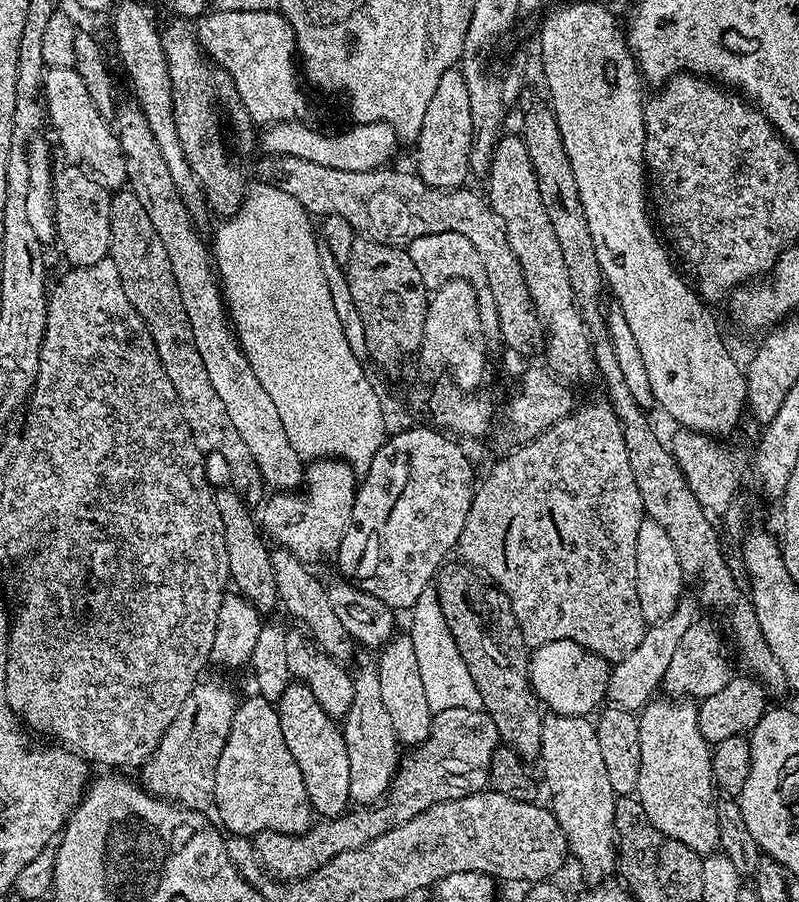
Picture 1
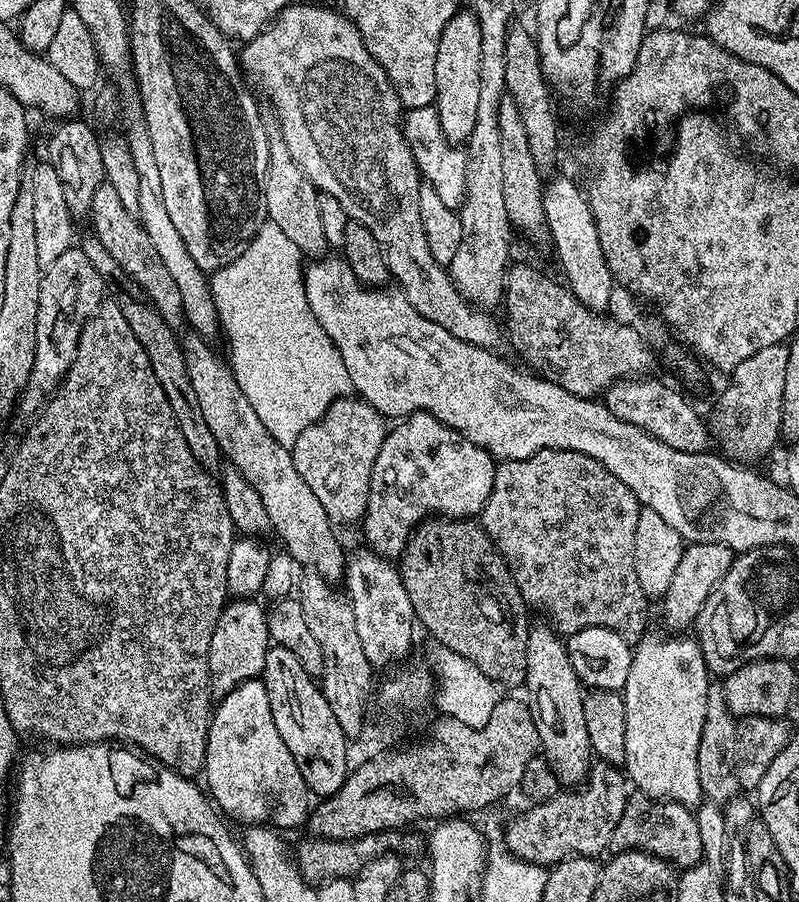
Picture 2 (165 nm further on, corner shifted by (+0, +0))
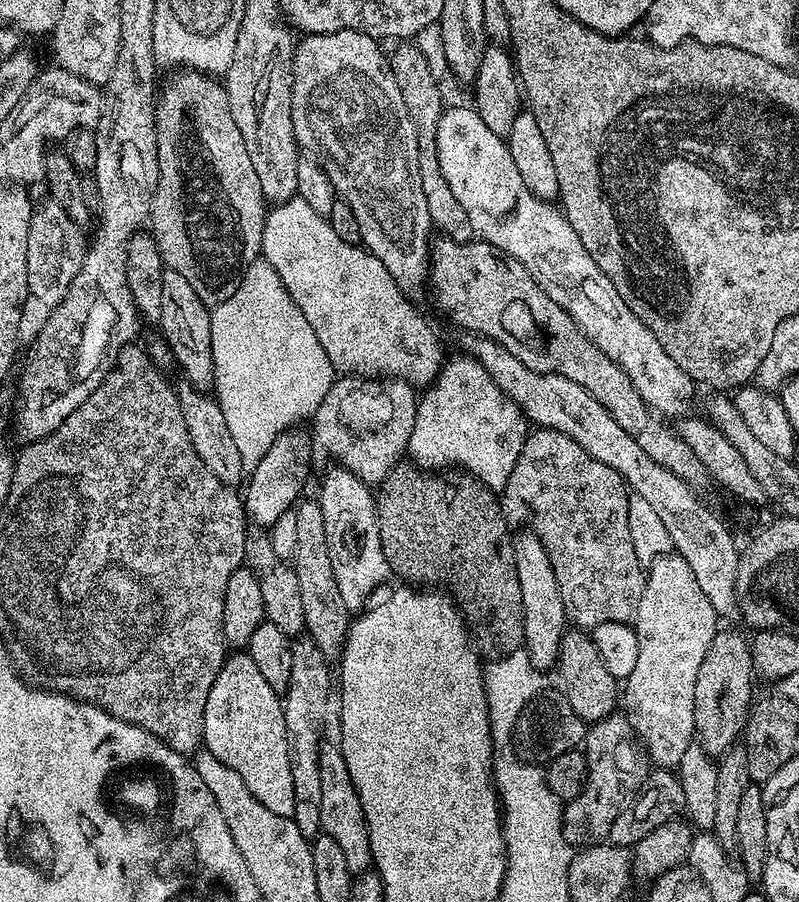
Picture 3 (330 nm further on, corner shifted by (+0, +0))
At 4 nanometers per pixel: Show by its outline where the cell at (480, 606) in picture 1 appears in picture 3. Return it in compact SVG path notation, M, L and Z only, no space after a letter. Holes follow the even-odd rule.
M397 462L386 474L386 478L378 486L376 497L376 521L382 538L382 554L386 554L388 571L393 577L401 576L403 583L408 586L435 586L451 595L455 600L460 615L468 626L469 633L474 641L474 647L481 657L489 661L501 660L512 652L521 651L524 642L524 619L522 618L522 590L518 586L518 570L514 566L513 529L506 522L504 512L500 508L497 493L492 492L476 476L463 470L425 470L417 468L411 462Z

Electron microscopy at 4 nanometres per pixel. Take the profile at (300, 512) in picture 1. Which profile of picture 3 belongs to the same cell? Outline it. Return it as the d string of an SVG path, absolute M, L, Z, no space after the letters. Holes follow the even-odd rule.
M341 375L332 381L326 398L322 398L315 416L310 420L315 459L332 460L328 462L335 462L339 467L350 470L362 483L379 486L407 449L410 430L414 430L417 403L417 389L405 380Z

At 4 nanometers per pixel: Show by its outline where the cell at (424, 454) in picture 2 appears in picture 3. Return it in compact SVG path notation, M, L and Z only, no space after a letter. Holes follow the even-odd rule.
M461 354L457 360L449 359L425 392L428 393L425 396L423 393L416 405L414 430L410 430L406 449L407 455L412 455L409 456L411 463L425 470L463 470L478 477L490 491L503 493L530 431L530 421L522 409L500 389L487 370L467 354Z

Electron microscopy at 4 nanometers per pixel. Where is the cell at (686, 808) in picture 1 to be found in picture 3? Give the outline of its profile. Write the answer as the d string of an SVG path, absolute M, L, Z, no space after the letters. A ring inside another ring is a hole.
M673 550L650 565L634 621L638 634L638 663L623 685L622 708L632 724L635 739L656 768L675 769L682 762L682 754L686 754L694 742L694 681L698 679L702 658L706 658L706 650L710 650L710 642L716 637L716 623L718 617L714 606L698 586L698 578L694 578L694 570L690 570L690 562L686 562L686 558Z

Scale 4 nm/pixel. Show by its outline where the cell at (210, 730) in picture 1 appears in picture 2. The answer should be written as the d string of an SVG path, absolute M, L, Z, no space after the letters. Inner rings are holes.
M252 598L229 599L214 626L208 651L208 678L213 693L230 692L242 686L242 682L263 677L270 647L268 613L265 605L256 602Z

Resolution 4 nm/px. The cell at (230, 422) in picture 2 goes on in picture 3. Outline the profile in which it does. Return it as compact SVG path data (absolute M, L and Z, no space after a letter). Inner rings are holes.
M165 271L162 278L162 318L158 328L172 351L175 367L184 371L183 379L201 390L207 389L214 381L214 358L210 346L211 321L209 305L204 304L198 294L194 294L194 286L190 286L182 274Z

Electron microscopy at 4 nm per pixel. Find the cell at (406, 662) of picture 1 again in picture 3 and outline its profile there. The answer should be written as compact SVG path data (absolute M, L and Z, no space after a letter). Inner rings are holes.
M339 466L329 468L332 469L324 476L318 499L322 518L326 521L330 566L334 566L334 582L338 582L338 594L342 594L342 602L346 602L349 613L359 614L365 611L366 605L373 599L372 591L390 580L376 521L376 497L373 489L362 483L350 470Z

